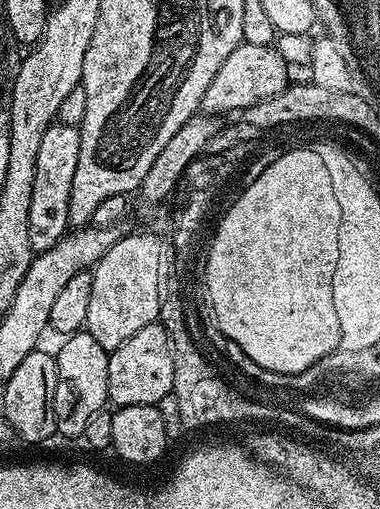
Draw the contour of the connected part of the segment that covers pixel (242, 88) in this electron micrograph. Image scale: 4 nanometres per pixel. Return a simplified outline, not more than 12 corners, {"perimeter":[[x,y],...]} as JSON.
{"perimeter":[[273,45],[223,59],[201,109],[244,111],[284,92],[290,66]]}

